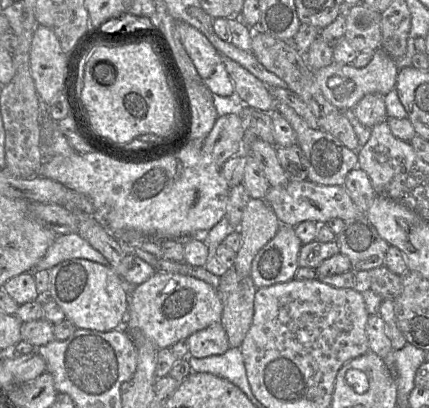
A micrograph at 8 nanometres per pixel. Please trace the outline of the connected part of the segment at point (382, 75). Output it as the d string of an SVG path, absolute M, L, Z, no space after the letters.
M378 48L371 62L363 68L355 68L351 64L332 64L313 71L315 80L323 96L341 111L353 107L367 94L388 94L395 89L398 76L398 65L386 52Z

